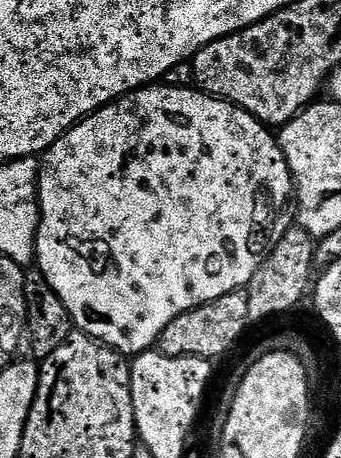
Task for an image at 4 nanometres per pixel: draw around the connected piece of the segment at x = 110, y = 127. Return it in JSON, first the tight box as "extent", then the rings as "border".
{"extent":[35,85,295,357],"border":[[[148,85],[141,87],[137,91],[132,91],[129,95],[115,100],[114,103],[108,103],[106,107],[102,107],[100,111],[94,111],[92,115],[88,115],[85,119],[80,119],[75,126],[70,127],[61,138],[56,141],[52,147],[48,147],[41,159],[39,168],[39,232],[35,238],[35,263],[37,270],[41,272],[47,279],[47,283],[53,289],[53,293],[57,293],[61,297],[61,301],[65,305],[65,309],[71,314],[71,322],[78,330],[91,339],[98,339],[105,347],[111,348],[112,351],[119,352],[124,357],[134,357],[150,351],[158,344],[161,333],[165,329],[165,325],[169,325],[169,321],[173,321],[177,317],[181,317],[181,313],[192,311],[194,307],[205,305],[209,301],[217,301],[217,297],[225,297],[225,293],[233,293],[234,291],[242,291],[250,283],[251,278],[257,273],[257,269],[263,264],[269,252],[277,245],[277,241],[281,241],[281,237],[285,237],[287,228],[293,219],[293,196],[295,195],[295,185],[291,178],[291,170],[283,156],[283,150],[279,148],[278,138],[274,134],[271,135],[266,126],[260,123],[258,119],[253,118],[248,111],[242,111],[235,104],[227,102],[225,99],[217,99],[213,95],[208,95],[205,91],[200,91],[194,86],[190,87],[169,87],[166,85]]]}

